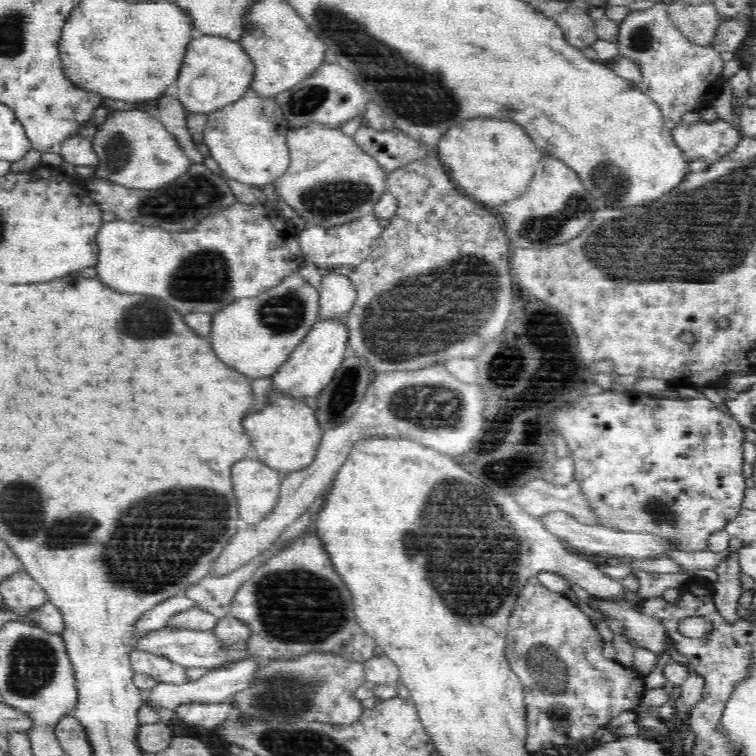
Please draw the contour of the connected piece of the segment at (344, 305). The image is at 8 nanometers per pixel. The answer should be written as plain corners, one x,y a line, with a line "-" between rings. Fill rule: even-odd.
329,269
323,276
319,289
318,320
339,320
343,322
355,302
355,290
344,276

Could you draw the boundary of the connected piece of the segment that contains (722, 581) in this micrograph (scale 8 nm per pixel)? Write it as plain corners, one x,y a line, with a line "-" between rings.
735,550
720,561
714,570
718,575
718,580
715,584
713,601
728,622
735,621
740,617
736,608
738,599
744,591
736,558
738,558
738,552

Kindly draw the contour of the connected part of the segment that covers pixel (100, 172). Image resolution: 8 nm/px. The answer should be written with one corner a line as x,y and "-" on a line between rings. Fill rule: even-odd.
114,110
108,118
96,126
93,149
99,156
96,170
84,184
91,180
105,180
134,190
158,190
182,176
191,165
191,160
182,152
176,139
166,130
151,112

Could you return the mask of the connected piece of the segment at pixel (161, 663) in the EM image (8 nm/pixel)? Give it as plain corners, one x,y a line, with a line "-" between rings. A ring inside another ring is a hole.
136,644
132,646
129,654
129,663
134,673
148,674
152,680
167,683
185,683
185,667
168,660
158,654
140,649

